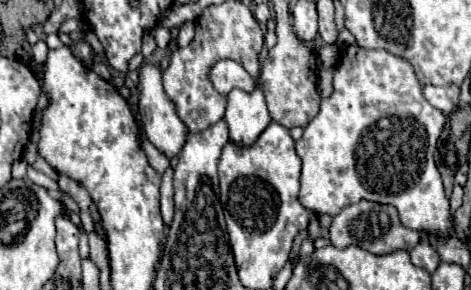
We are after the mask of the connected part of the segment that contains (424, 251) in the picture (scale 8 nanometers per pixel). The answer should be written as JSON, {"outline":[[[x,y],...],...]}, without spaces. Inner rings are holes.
{"outline":[[[422,238],[422,240],[418,242],[418,246],[410,252],[410,258],[412,258],[412,264],[414,264],[414,266],[424,268],[424,270],[428,270],[430,274],[440,266],[440,256],[438,256],[436,248],[434,248],[426,238]]]}

